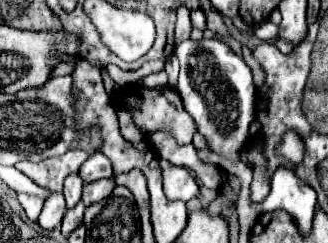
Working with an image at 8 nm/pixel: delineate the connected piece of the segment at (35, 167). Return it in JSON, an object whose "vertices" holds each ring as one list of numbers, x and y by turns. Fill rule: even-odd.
{"vertices":[[71,150,59,158,49,158,43,162,21,162,21,172,29,176,35,184,51,190,51,192,61,192,63,190,63,180,69,174,79,172,81,164,89,158,85,150]]}

